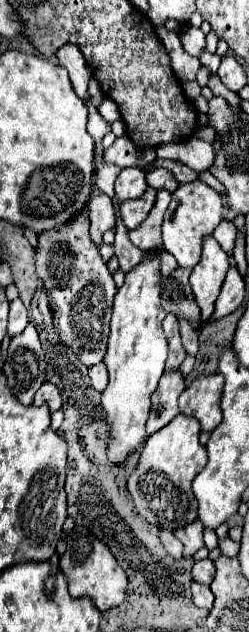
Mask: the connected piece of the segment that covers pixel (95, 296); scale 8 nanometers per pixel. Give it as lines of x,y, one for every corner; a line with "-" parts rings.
87,207
57,229
47,229
37,235
35,273
47,289
59,339
79,355
83,365
93,367
101,363
107,349
111,305
117,287
97,245
89,237

